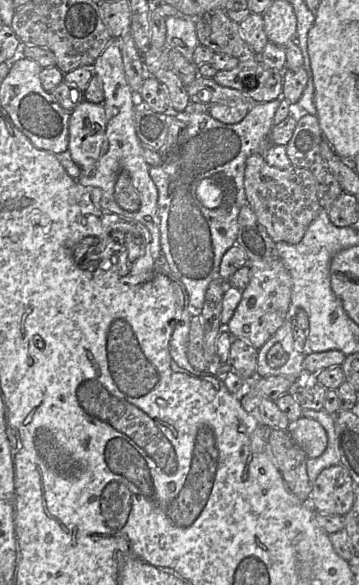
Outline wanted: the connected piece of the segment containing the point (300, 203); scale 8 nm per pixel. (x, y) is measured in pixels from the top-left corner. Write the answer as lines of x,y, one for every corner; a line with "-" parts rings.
253,154
246,160
244,188
247,204
274,243
298,244
322,208
317,182
310,171
293,165
277,169
266,163
264,154

